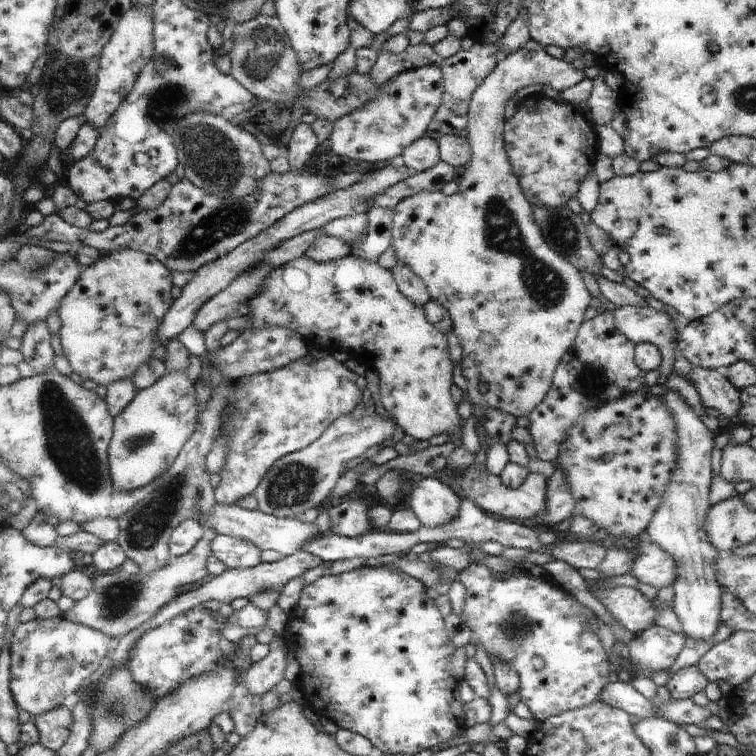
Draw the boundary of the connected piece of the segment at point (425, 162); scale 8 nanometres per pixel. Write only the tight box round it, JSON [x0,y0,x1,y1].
[400,137,442,172]

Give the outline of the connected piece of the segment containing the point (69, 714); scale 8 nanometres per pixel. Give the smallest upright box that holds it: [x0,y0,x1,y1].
[32,707,74,752]

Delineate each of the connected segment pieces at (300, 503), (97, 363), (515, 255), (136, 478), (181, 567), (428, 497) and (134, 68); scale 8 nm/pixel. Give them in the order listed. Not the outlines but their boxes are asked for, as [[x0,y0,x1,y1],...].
[[254,413,398,519],[58,247,174,388],[392,41,595,467],[108,373,198,493],[63,538,212,642],[406,477,462,527],[83,2,155,129]]

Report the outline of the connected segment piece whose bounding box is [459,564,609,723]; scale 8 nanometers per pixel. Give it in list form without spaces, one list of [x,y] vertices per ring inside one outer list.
[[[475,564],[460,573],[460,582],[465,586],[466,598],[462,618],[474,630],[475,637],[482,642],[493,658],[499,655],[505,659],[520,676],[520,698],[533,718],[538,722],[554,716],[583,708],[598,701],[598,696],[607,684],[609,664],[599,637],[590,629],[590,622],[596,618],[592,609],[583,606],[575,596],[558,585],[530,575],[513,575],[496,580],[492,570],[485,565]]]

